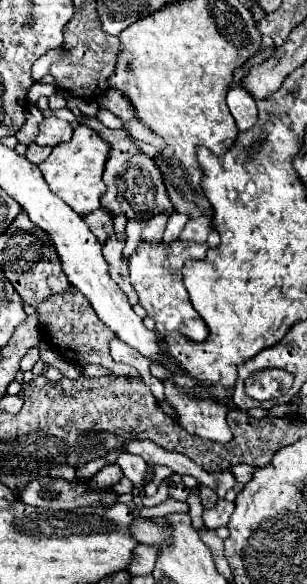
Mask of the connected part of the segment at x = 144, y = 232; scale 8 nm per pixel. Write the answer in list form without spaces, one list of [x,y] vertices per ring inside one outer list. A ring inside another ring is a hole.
[[[154,215],[148,221],[138,221],[132,219],[128,221],[126,229],[126,247],[124,247],[124,259],[130,259],[130,255],[140,247],[140,243],[160,243],[164,227],[166,227],[168,217],[166,215]]]

